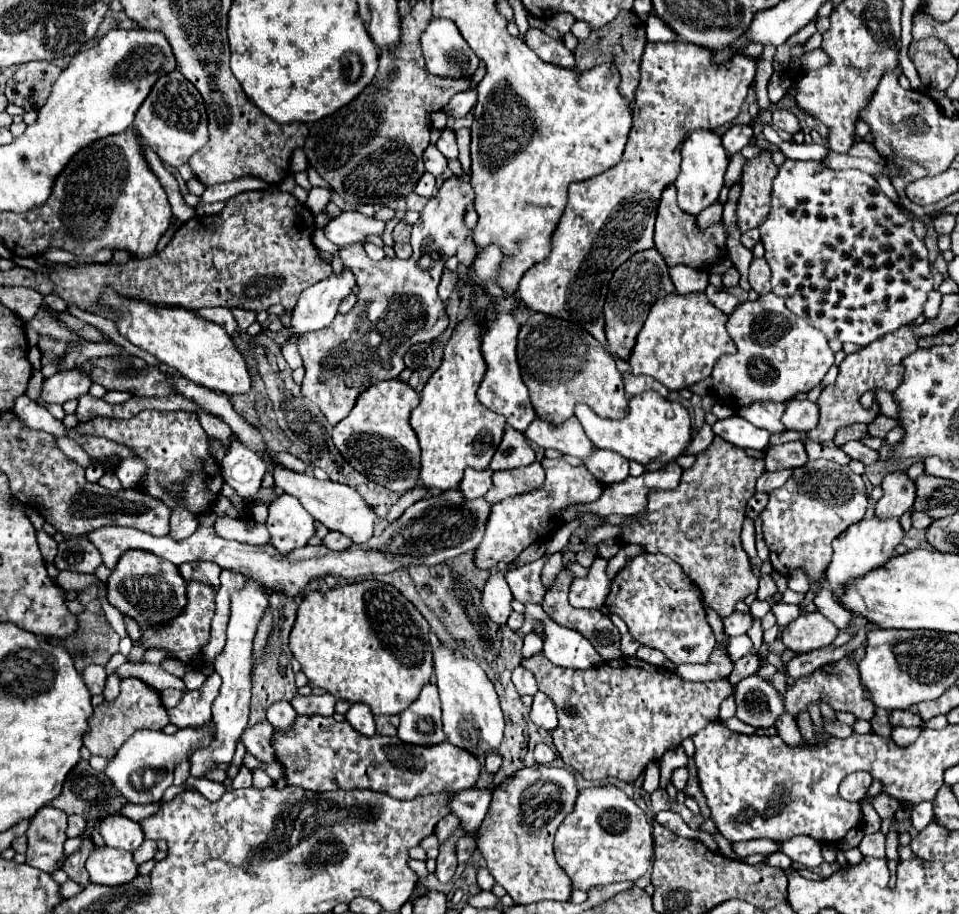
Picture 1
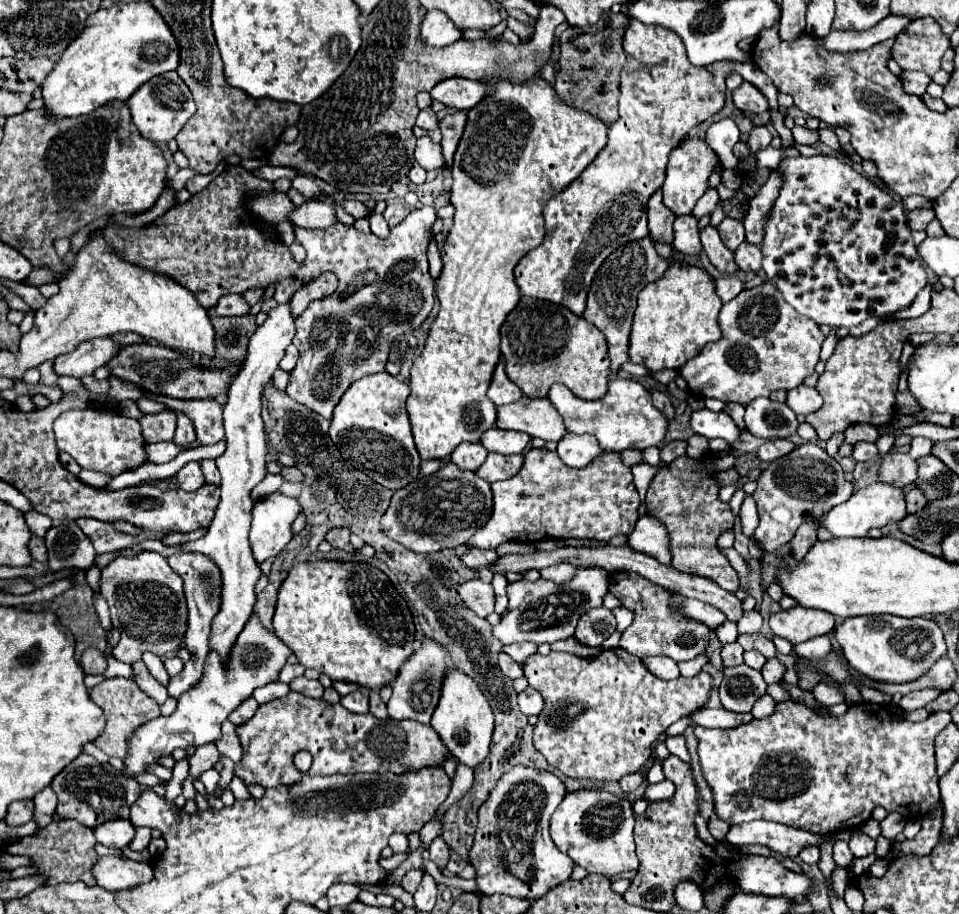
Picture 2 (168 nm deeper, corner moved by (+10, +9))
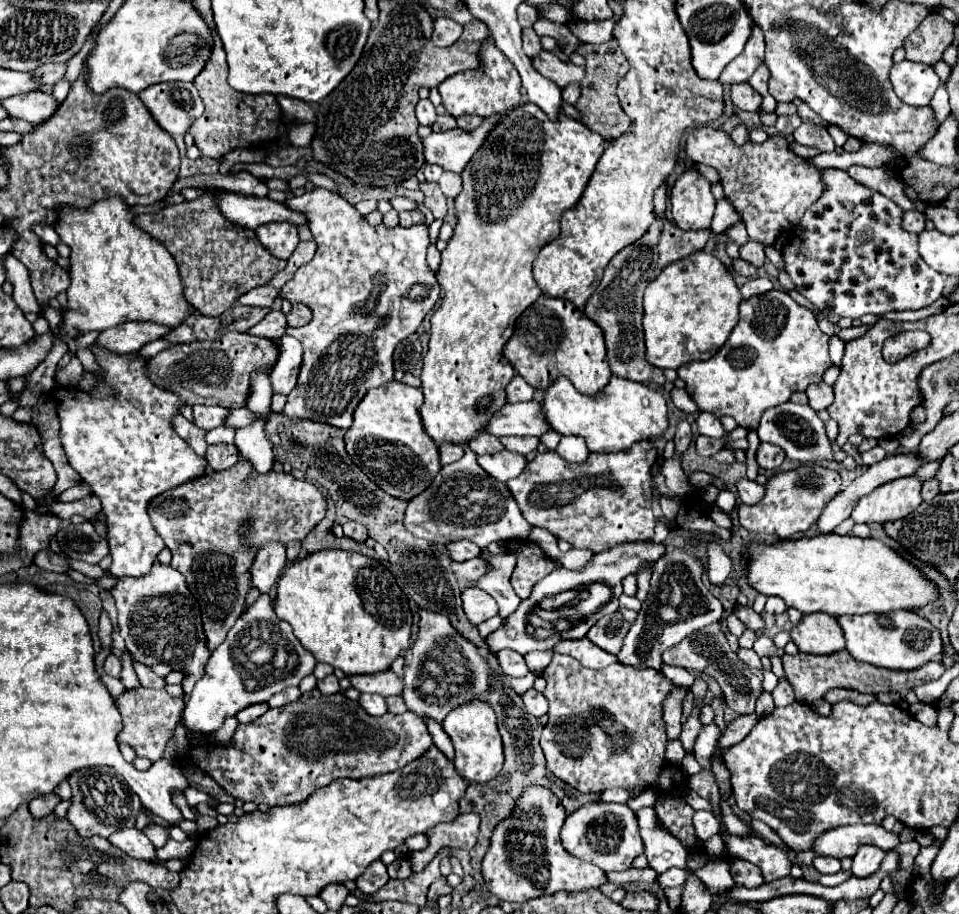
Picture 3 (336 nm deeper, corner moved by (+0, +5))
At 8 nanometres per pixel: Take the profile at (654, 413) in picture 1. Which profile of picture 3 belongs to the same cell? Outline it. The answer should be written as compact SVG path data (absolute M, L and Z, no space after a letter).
M566 376L548 384L542 398L542 414L552 430L560 436L582 436L590 452L622 452L638 440L654 440L668 428L666 400L650 386L612 376L606 388L594 396L580 394Z

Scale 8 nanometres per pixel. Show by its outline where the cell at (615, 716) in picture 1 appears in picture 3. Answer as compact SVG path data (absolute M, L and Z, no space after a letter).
M554 654L552 656L552 662L548 664L548 668L544 670L544 680L548 682L546 684L546 690L544 690L544 696L548 698L550 702L550 710L548 710L548 724L544 726L542 730L542 750L544 750L544 756L546 756L546 768L556 776L560 778L562 782L570 784L572 788L580 790L580 792L602 792L606 788L624 788L630 792L630 798L636 798L640 796L644 790L656 790L660 796L682 796L685 788L676 787L676 784L682 784L682 778L684 778L684 772L680 770L680 766L672 766L666 762L664 758L664 752L666 752L666 724L662 720L662 702L666 698L666 694L674 688L674 684L662 674L662 672L654 672L652 668L644 670L644 672L634 672L634 668L626 668L624 664L610 664L606 670L590 670L586 666L582 666L578 660L574 660L572 656L564 656L564 654Z

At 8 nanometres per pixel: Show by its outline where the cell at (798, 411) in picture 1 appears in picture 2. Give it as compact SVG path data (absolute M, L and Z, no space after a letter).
M798 386L788 390L788 398L786 404L798 414L798 416L806 416L816 412L822 406L822 398L816 392L816 388L808 388L808 386Z

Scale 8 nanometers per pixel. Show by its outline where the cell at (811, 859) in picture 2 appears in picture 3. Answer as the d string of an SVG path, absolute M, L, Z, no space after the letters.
M816 856L814 868L820 874L836 874L836 872L840 872L840 860L838 858L830 858L830 856Z

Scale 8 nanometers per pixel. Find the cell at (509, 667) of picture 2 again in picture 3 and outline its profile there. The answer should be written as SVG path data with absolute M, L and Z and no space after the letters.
M502 650L496 656L498 656L498 664L500 664L502 672L506 672L508 676L526 676L528 674L528 666L526 666L522 654L518 654L514 650Z

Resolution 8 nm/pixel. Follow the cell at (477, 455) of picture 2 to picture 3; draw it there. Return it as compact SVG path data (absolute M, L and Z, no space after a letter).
M492 434L474 436L474 438L470 440L470 448L472 448L476 454L494 454L494 452L502 452L502 450L504 450L500 438L496 438L496 436L492 436Z

